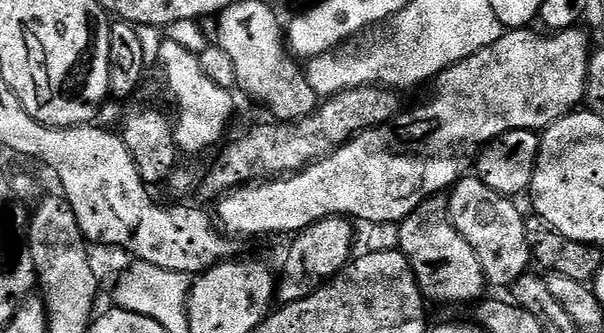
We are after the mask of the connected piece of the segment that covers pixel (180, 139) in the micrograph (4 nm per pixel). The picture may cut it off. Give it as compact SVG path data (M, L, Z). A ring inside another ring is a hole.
M168 40L161 46L160 68L164 71L168 92L176 103L174 131L177 149L181 153L206 151L223 136L232 120L233 93L229 89L214 86L214 82L202 74L199 55L176 40Z

